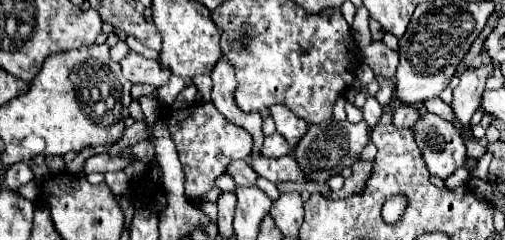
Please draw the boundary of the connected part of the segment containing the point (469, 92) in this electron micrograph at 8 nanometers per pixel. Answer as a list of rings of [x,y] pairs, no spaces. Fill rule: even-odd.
[[[485,66],[477,70],[467,70],[459,76],[459,86],[453,90],[453,114],[461,128],[471,130],[471,116],[481,104],[481,94],[485,90],[485,80],[487,80],[487,70]]]

